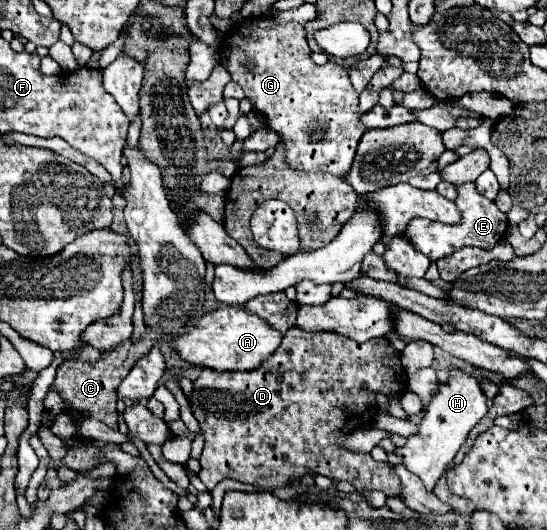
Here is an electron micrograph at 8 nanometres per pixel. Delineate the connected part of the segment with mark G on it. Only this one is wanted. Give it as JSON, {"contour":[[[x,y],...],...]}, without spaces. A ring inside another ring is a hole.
{"contour":[[[265,17],[243,19],[231,27],[221,43],[221,63],[239,83],[255,111],[265,117],[267,127],[283,135],[287,147],[287,163],[295,169],[313,171],[313,165],[337,177],[347,177],[353,165],[355,149],[367,131],[359,123],[359,97],[349,81],[347,69],[329,61],[319,67],[309,57],[307,31],[303,25],[275,25]],[[241,61],[255,61],[255,69],[241,67]]]}

